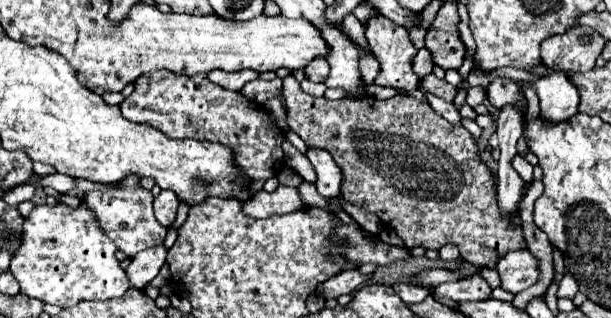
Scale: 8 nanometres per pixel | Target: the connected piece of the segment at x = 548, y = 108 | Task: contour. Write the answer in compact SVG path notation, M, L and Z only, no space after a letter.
M564 72L546 74L534 82L518 82L520 88L534 88L540 98L540 118L544 124L566 122L578 112L578 90Z

